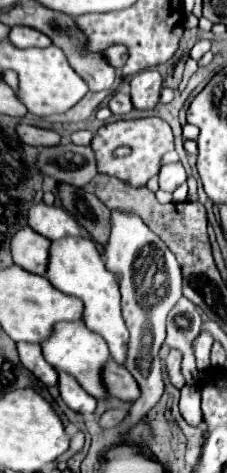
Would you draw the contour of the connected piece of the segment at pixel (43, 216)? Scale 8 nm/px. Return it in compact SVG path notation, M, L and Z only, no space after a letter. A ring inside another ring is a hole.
M44 201L34 203L28 209L28 225L50 241L56 241L68 235L80 235L80 225L66 209L56 205L46 205Z

